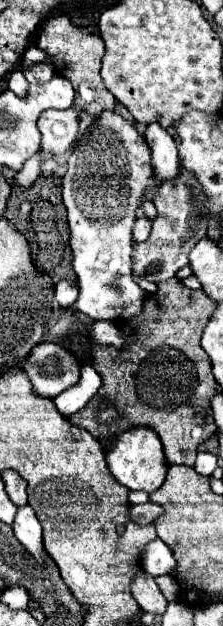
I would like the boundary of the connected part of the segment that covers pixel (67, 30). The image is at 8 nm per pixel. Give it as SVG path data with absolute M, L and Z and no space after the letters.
M55 16L45 22L41 36L37 40L37 46L49 56L49 60L55 64L55 72L67 78L75 88L75 106L81 112L87 112L93 120L101 116L105 110L115 110L115 96L103 86L103 80L99 76L101 70L101 58L105 54L105 46L101 36L89 34L87 30L73 26L67 16Z

